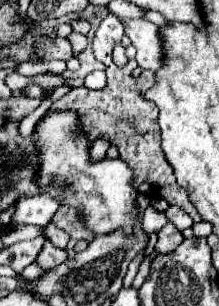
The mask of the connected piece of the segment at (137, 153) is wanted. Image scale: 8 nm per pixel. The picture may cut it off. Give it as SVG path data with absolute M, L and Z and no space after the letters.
M107 16L93 40L93 52L95 58L106 66L107 86L103 90L89 90L89 88L73 88L69 90L63 98L55 100L49 108L49 112L59 112L59 110L73 110L79 116L81 128L89 136L89 146L105 138L111 144L117 146L119 158L129 164L133 170L133 186L141 194L153 194L169 204L175 204L183 208L193 222L199 222L201 218L197 216L197 210L185 196L185 190L177 184L173 176L173 168L169 168L169 162L165 160L165 154L161 152L161 132L157 124L157 106L149 100L145 100L145 92L153 86L155 74L153 72L143 72L139 78L133 78L131 72L137 67L135 59L130 59L125 68L119 68L113 64L112 52L115 44L119 44L123 38L123 28L121 22L115 16Z

